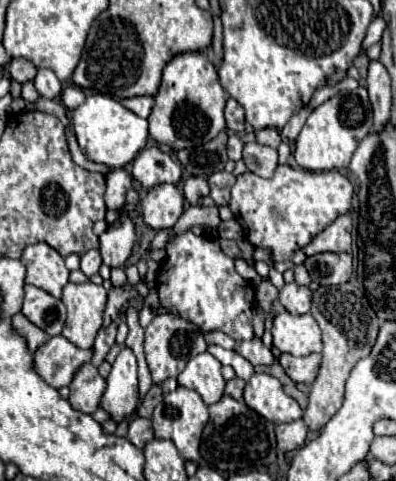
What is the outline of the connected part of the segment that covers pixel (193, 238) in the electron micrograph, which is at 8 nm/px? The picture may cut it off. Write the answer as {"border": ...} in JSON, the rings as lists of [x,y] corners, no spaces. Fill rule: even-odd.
{"border":[[[186,231],[182,235],[176,235],[168,245],[166,245],[168,257],[166,261],[160,265],[160,273],[156,277],[156,289],[158,289],[158,297],[160,303],[166,309],[178,311],[184,319],[188,319],[190,323],[196,323],[196,327],[200,327],[202,331],[224,331],[228,337],[238,339],[238,341],[250,341],[254,337],[254,329],[252,329],[252,317],[254,317],[254,305],[252,301],[248,301],[248,281],[244,281],[236,269],[234,269],[234,261],[230,257],[226,257],[218,243],[212,237],[198,237],[192,231]]]}

